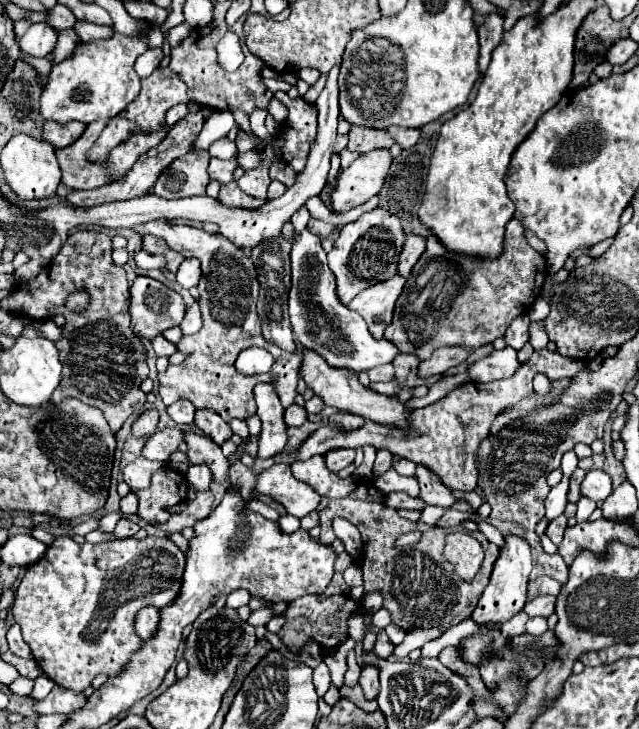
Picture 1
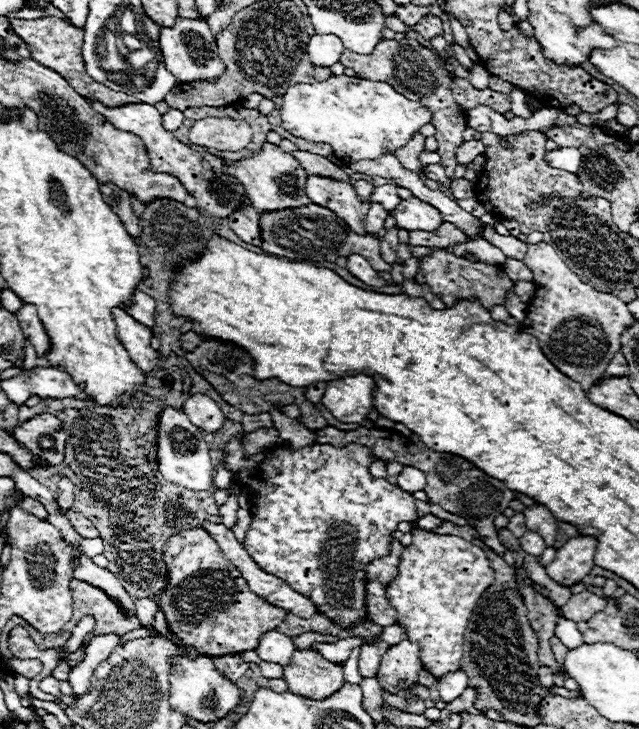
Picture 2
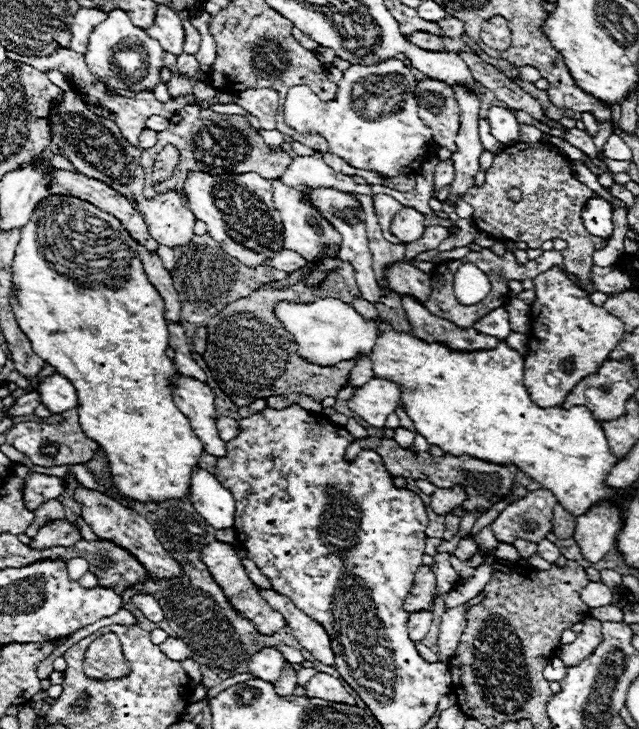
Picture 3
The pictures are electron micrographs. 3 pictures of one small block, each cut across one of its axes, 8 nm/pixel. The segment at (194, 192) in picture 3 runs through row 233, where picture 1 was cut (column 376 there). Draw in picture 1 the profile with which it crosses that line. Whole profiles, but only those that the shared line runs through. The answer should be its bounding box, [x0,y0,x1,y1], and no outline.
[328,208,406,304]

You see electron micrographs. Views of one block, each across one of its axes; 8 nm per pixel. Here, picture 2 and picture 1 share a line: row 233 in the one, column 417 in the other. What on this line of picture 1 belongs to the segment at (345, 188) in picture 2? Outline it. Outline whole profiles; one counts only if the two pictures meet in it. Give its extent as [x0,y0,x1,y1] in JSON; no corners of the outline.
[392,354,420,386]

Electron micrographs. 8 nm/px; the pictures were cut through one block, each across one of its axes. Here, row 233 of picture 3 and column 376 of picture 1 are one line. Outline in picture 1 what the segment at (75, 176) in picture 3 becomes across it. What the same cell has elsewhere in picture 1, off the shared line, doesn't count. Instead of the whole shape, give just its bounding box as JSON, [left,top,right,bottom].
[348,126,394,154]

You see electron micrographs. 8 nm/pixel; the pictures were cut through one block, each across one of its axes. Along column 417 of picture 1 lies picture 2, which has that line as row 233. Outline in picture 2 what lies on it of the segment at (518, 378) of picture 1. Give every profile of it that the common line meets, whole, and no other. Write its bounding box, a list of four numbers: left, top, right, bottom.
[410,222,468,248]

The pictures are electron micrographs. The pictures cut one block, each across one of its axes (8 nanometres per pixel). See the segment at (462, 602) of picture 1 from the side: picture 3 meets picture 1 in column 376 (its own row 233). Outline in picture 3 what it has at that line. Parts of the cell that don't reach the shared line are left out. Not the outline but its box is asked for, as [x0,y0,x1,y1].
[462,142,606,294]

